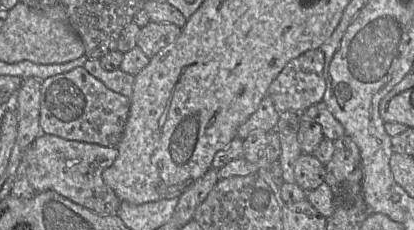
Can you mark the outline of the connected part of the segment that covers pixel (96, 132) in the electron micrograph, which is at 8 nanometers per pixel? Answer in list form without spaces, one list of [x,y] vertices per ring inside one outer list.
[[[76,67],[41,81],[39,123],[45,134],[104,147],[117,147],[129,110],[130,98],[108,89],[84,67]]]

